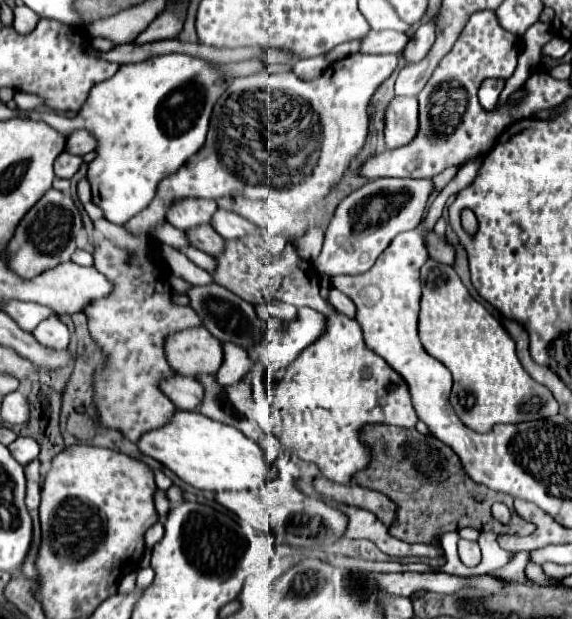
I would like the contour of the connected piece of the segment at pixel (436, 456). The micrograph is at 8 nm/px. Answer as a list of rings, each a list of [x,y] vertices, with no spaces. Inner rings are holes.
[[[364,425],[360,431],[360,441],[374,451],[370,465],[358,471],[352,479],[354,483],[382,491],[396,503],[396,519],[388,527],[390,535],[406,543],[430,543],[438,539],[444,531],[458,531],[462,527],[474,527],[478,531],[496,531],[496,533],[514,533],[530,535],[534,525],[524,521],[512,505],[512,497],[506,493],[492,491],[484,485],[474,483],[460,467],[458,455],[444,443],[438,443],[432,435],[420,435],[416,429],[402,429],[394,425]],[[472,491],[486,495],[486,501],[478,503],[472,499]],[[502,501],[510,507],[510,523],[498,523],[490,507],[492,503]]]

